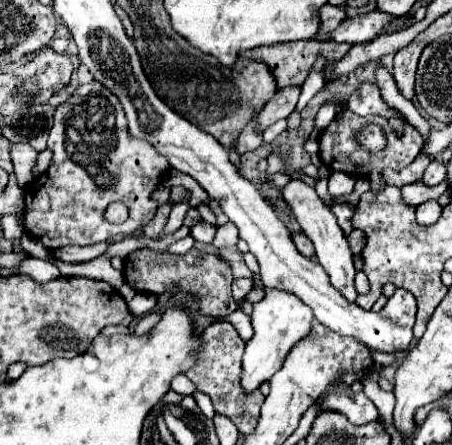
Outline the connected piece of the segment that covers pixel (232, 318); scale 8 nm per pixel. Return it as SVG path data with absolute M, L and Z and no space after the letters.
M240 309L228 315L227 317L215 318L216 321L229 321L238 332L239 336L247 342L253 336L253 328L251 325L251 319Z

